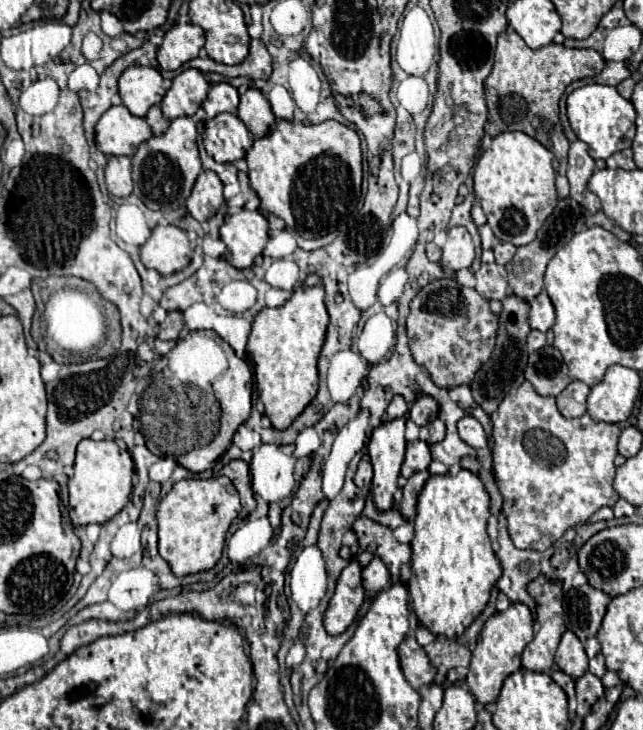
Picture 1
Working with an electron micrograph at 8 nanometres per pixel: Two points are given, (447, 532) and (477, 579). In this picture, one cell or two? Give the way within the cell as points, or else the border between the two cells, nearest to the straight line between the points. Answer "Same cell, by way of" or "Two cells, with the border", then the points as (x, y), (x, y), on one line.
Same cell, by way of (473, 572)

